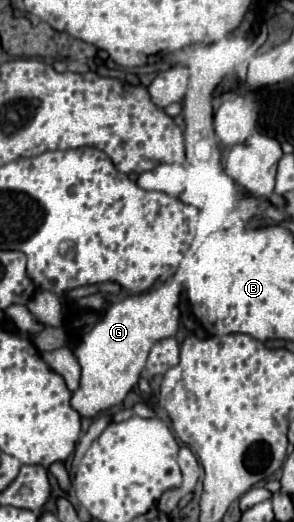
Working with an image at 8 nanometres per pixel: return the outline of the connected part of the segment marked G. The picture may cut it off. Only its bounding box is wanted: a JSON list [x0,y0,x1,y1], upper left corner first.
[70,272,186,418]

